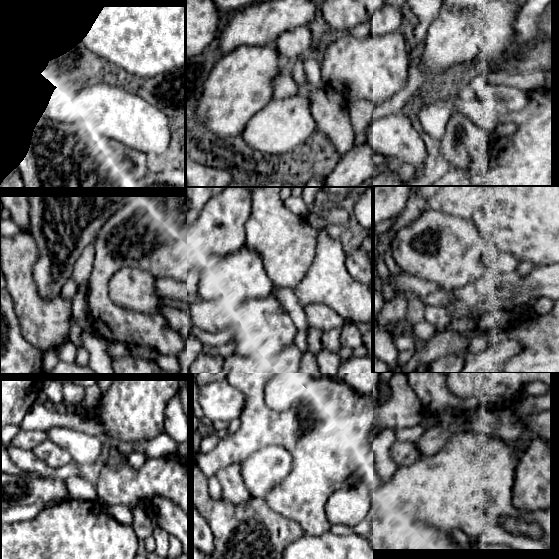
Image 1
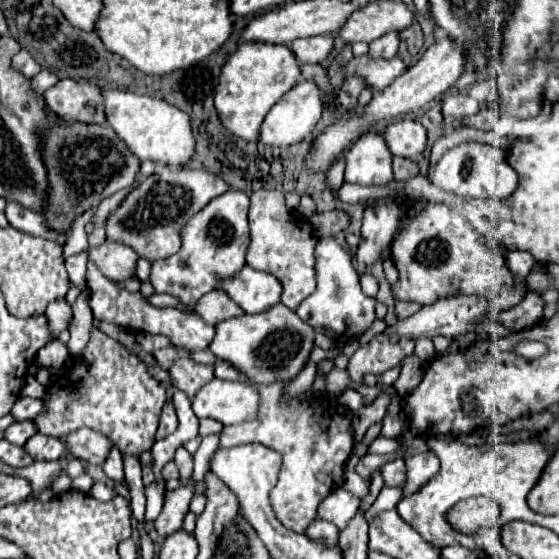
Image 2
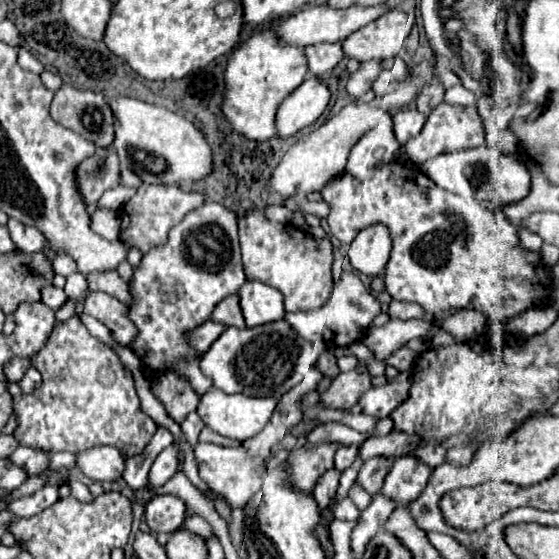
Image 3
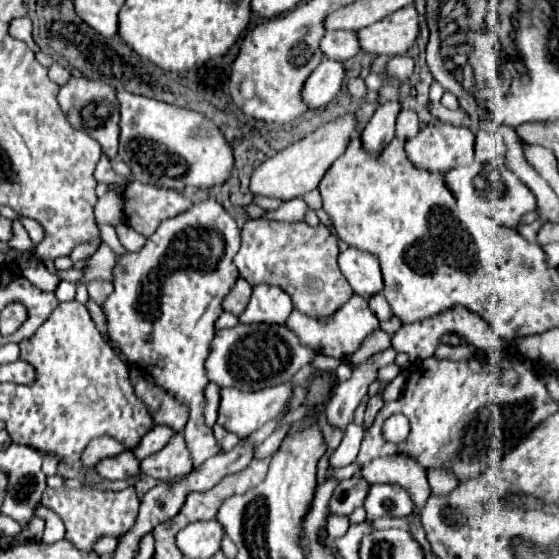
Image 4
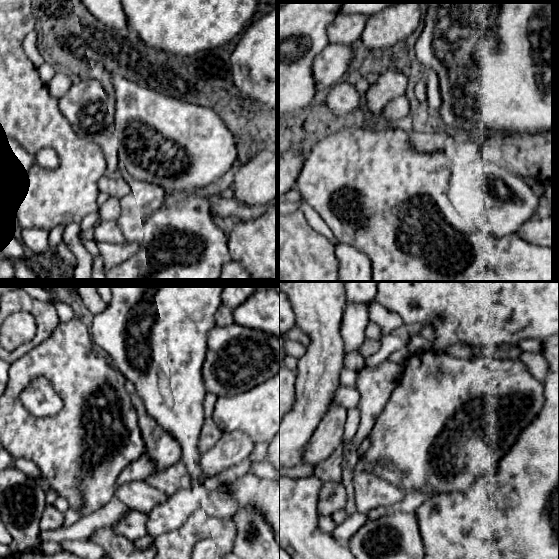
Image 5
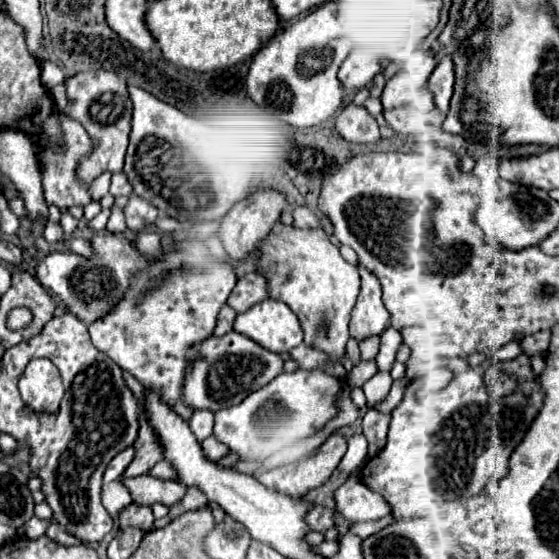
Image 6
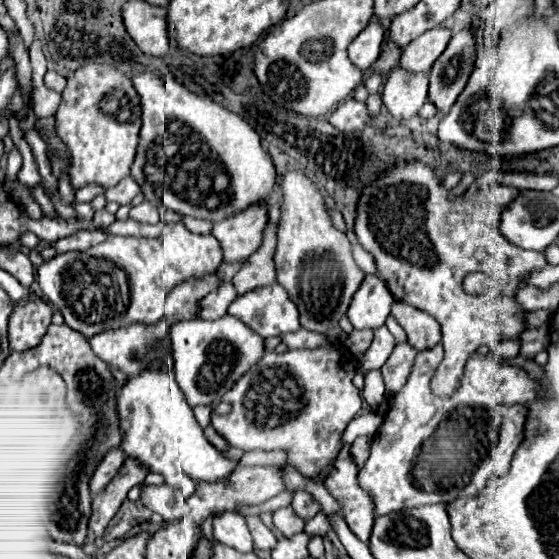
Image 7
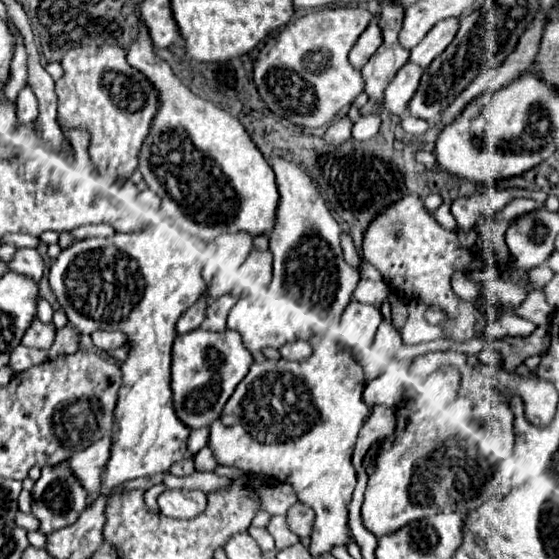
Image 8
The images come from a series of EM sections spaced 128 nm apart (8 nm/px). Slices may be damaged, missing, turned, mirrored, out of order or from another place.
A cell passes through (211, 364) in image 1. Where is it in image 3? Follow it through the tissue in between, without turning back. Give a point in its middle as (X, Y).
(180, 397)

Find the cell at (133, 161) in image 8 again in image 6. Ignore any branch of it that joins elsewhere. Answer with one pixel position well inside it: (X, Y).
(99, 100)

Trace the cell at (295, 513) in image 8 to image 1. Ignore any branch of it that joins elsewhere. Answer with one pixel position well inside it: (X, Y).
(402, 453)

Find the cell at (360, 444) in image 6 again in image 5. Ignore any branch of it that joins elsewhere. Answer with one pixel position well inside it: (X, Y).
(353, 416)

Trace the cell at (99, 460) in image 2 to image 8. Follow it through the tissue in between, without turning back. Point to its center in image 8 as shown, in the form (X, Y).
(187, 504)

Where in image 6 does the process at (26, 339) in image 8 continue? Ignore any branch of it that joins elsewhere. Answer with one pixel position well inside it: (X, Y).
(27, 293)

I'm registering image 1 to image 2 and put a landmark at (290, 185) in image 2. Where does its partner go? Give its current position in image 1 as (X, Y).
(287, 180)

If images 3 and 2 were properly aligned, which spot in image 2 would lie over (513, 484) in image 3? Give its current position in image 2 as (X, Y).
(511, 491)

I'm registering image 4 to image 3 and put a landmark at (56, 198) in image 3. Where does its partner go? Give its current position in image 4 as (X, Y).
(58, 191)

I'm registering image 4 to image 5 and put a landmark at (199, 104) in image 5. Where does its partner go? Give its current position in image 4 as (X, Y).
(207, 116)

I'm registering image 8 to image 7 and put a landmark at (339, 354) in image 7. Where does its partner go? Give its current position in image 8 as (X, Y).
(344, 366)

